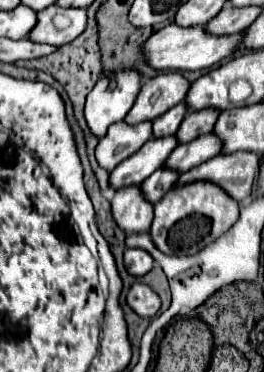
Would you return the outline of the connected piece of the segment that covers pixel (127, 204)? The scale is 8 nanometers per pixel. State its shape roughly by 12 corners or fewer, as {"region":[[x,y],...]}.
{"region":[[127,185],[111,199],[125,233],[151,227],[155,205],[141,185]]}

